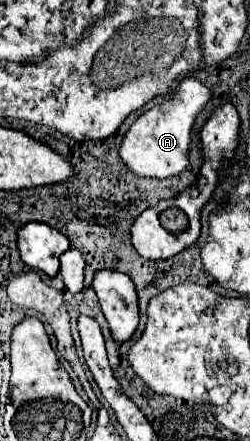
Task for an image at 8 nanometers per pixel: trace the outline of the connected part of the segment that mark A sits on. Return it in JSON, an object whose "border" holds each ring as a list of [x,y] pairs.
{"border":[[[188,77],[180,83],[180,89],[172,95],[172,99],[162,101],[160,105],[154,105],[150,111],[140,115],[134,125],[128,129],[128,133],[122,139],[120,145],[120,157],[124,163],[140,177],[154,177],[154,179],[166,179],[180,175],[188,169],[188,151],[192,143],[192,125],[196,123],[198,115],[204,111],[204,107],[212,101],[212,91],[202,85],[198,79]]]}

